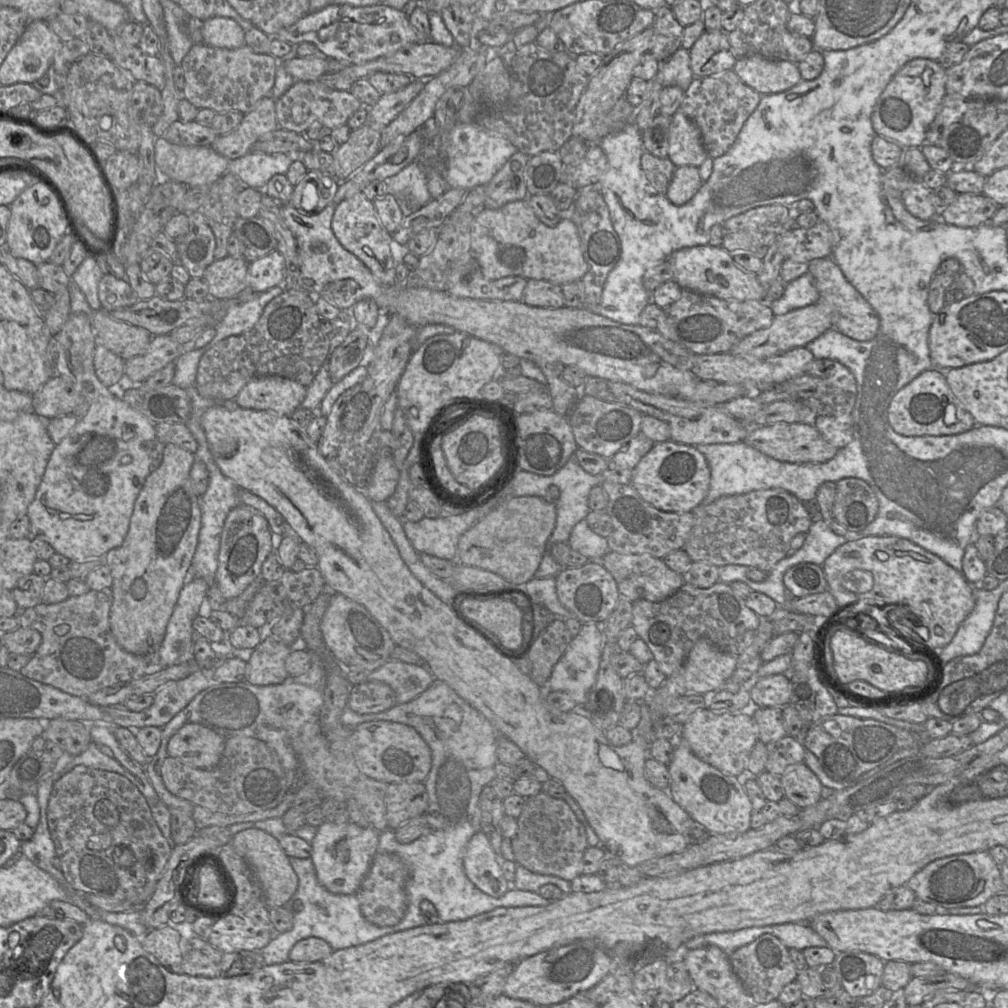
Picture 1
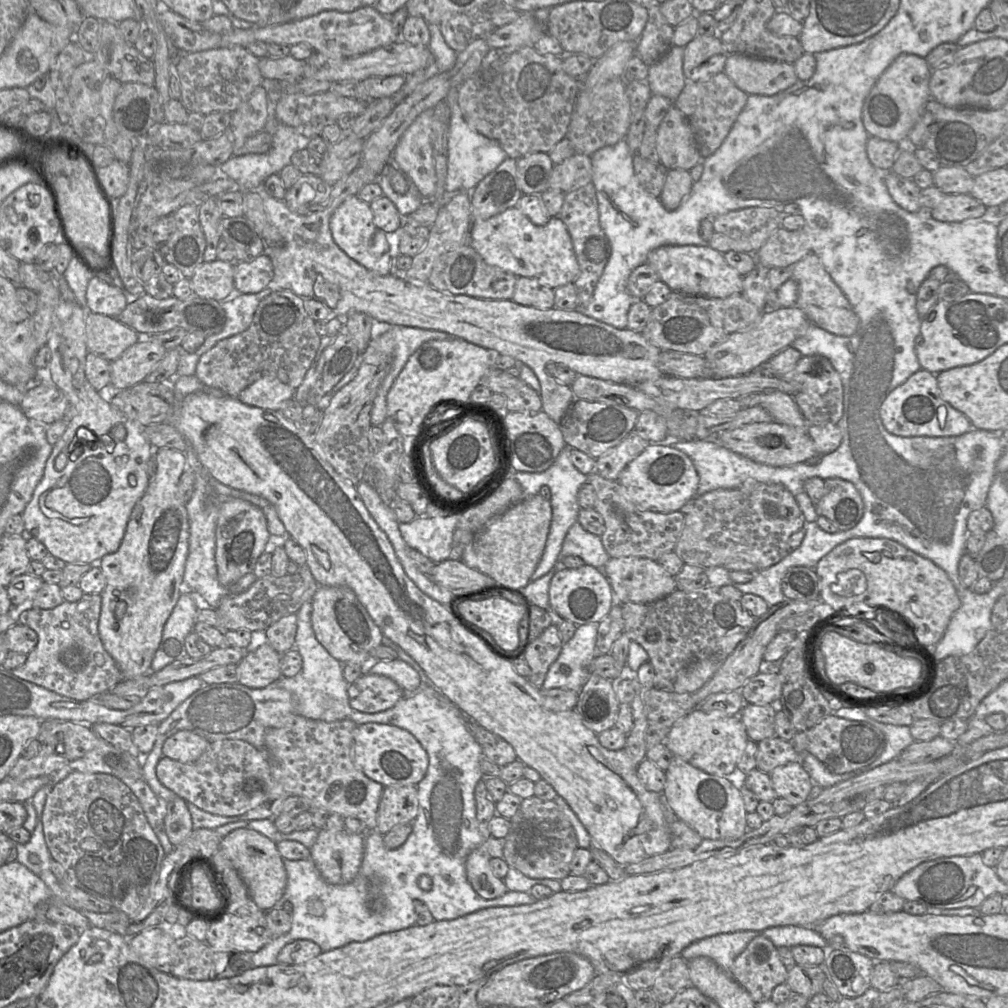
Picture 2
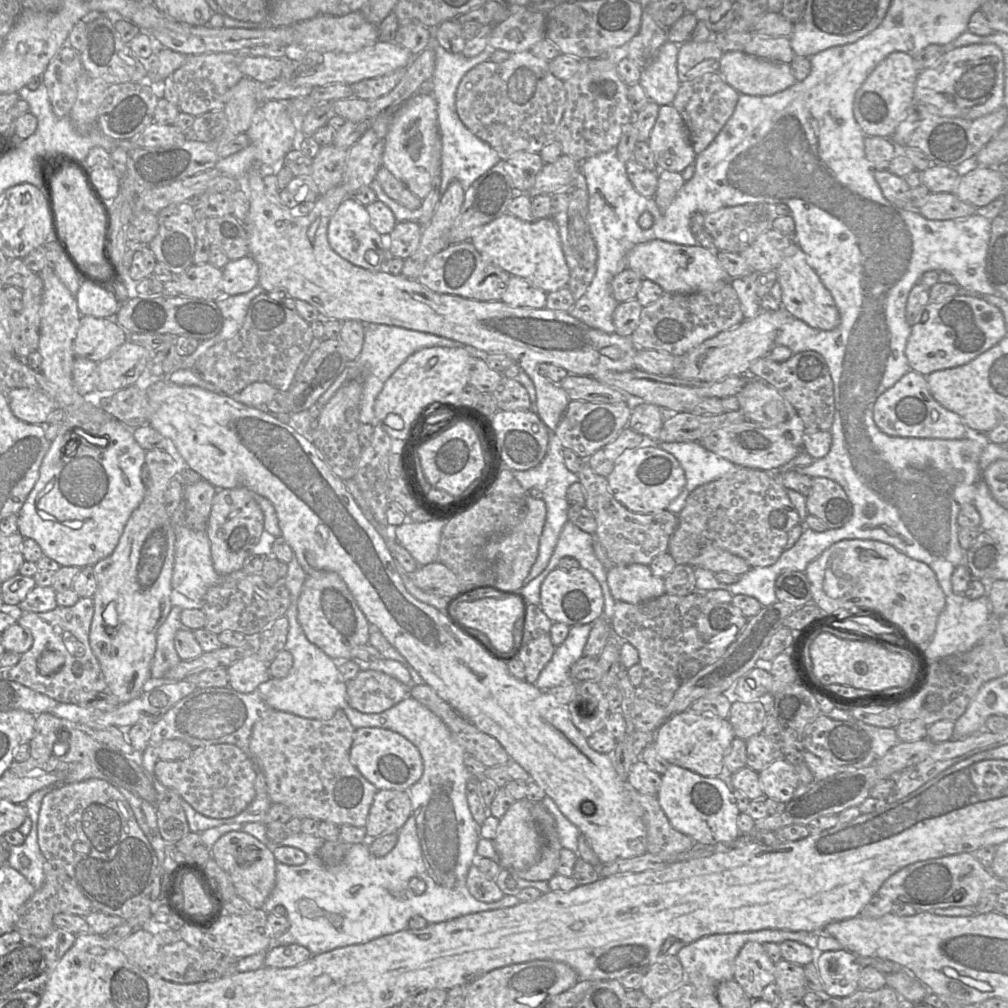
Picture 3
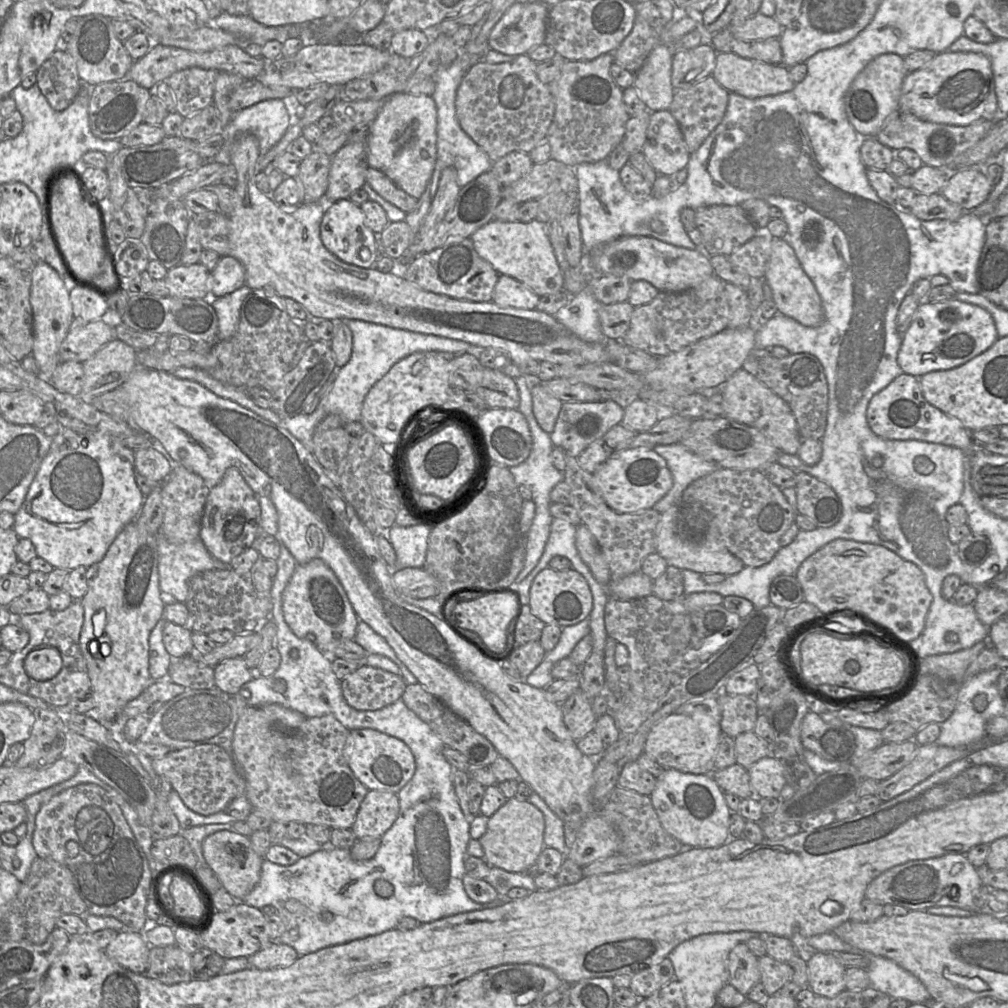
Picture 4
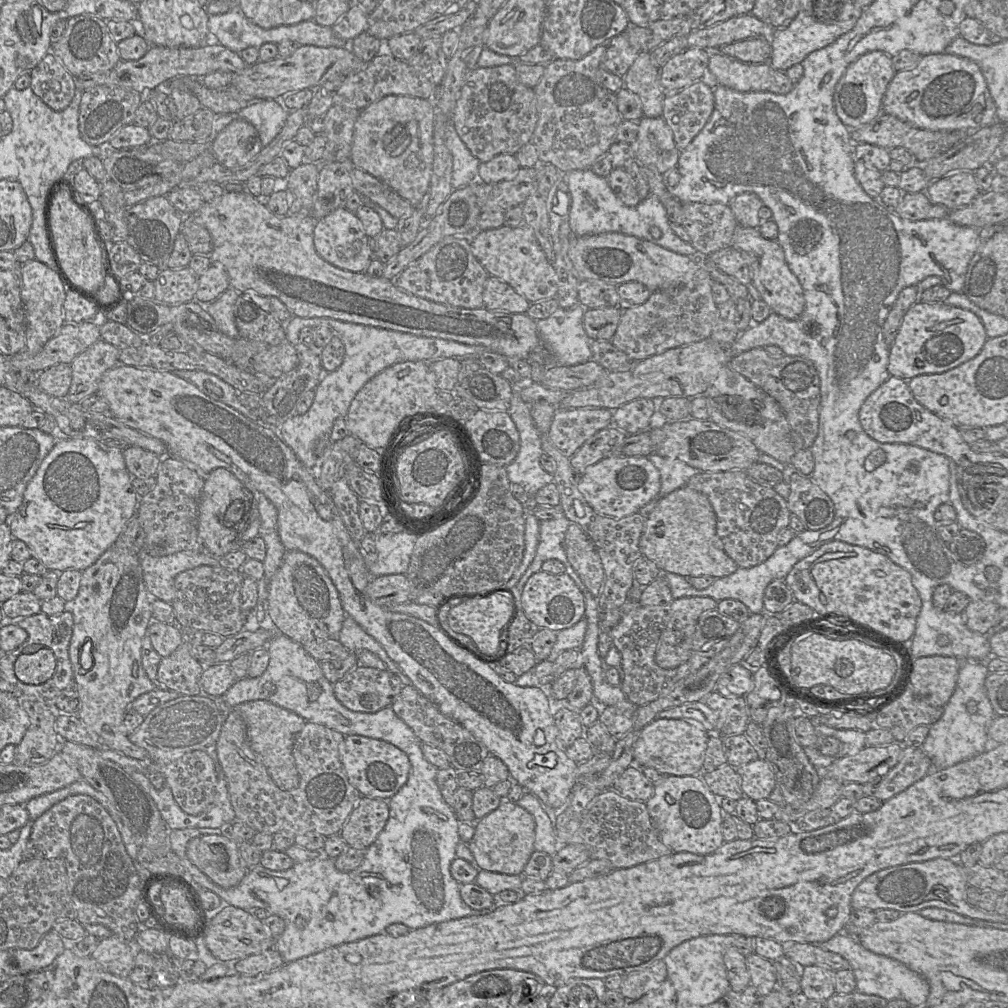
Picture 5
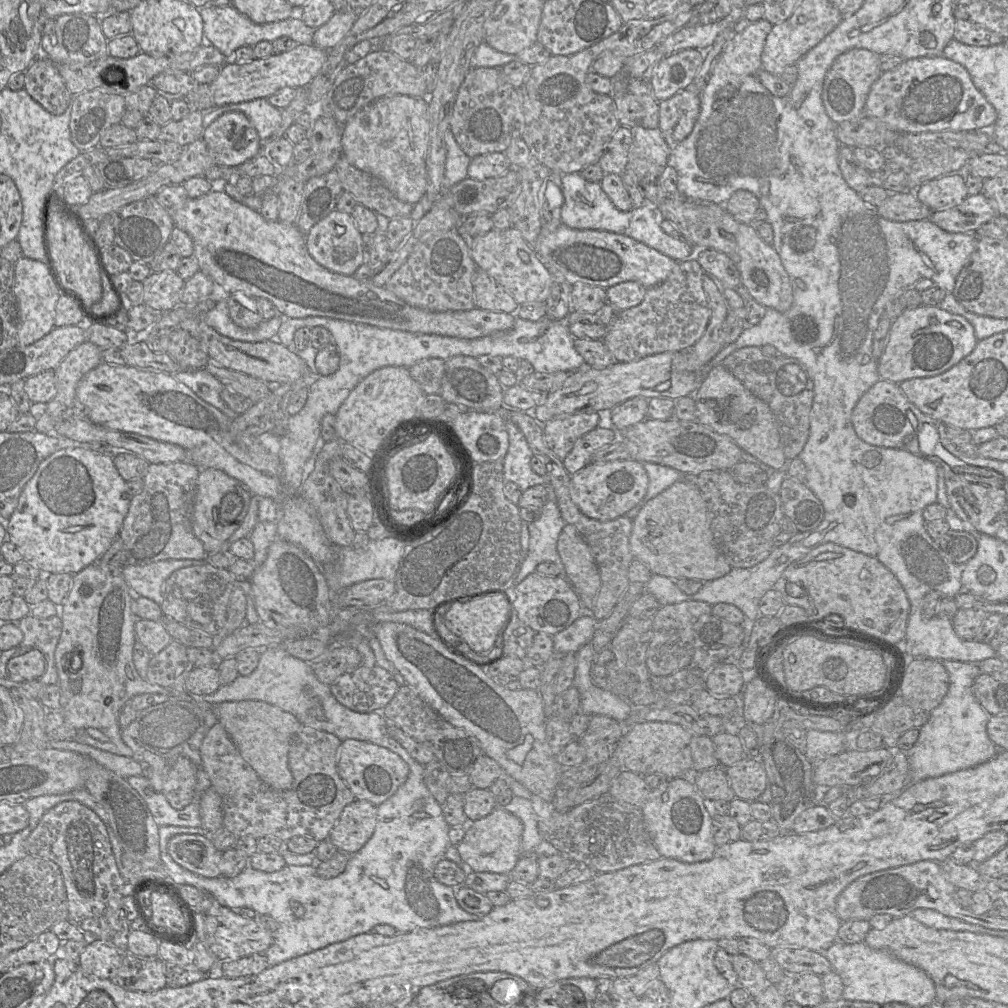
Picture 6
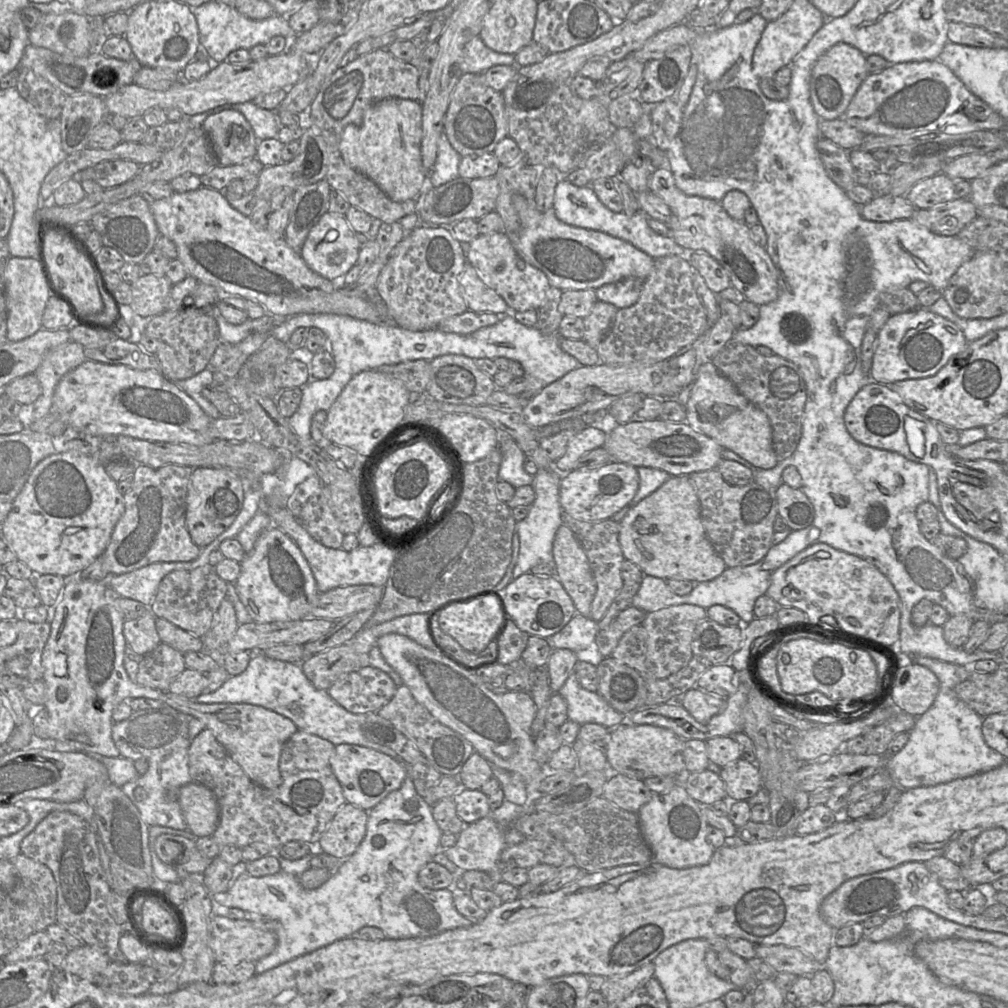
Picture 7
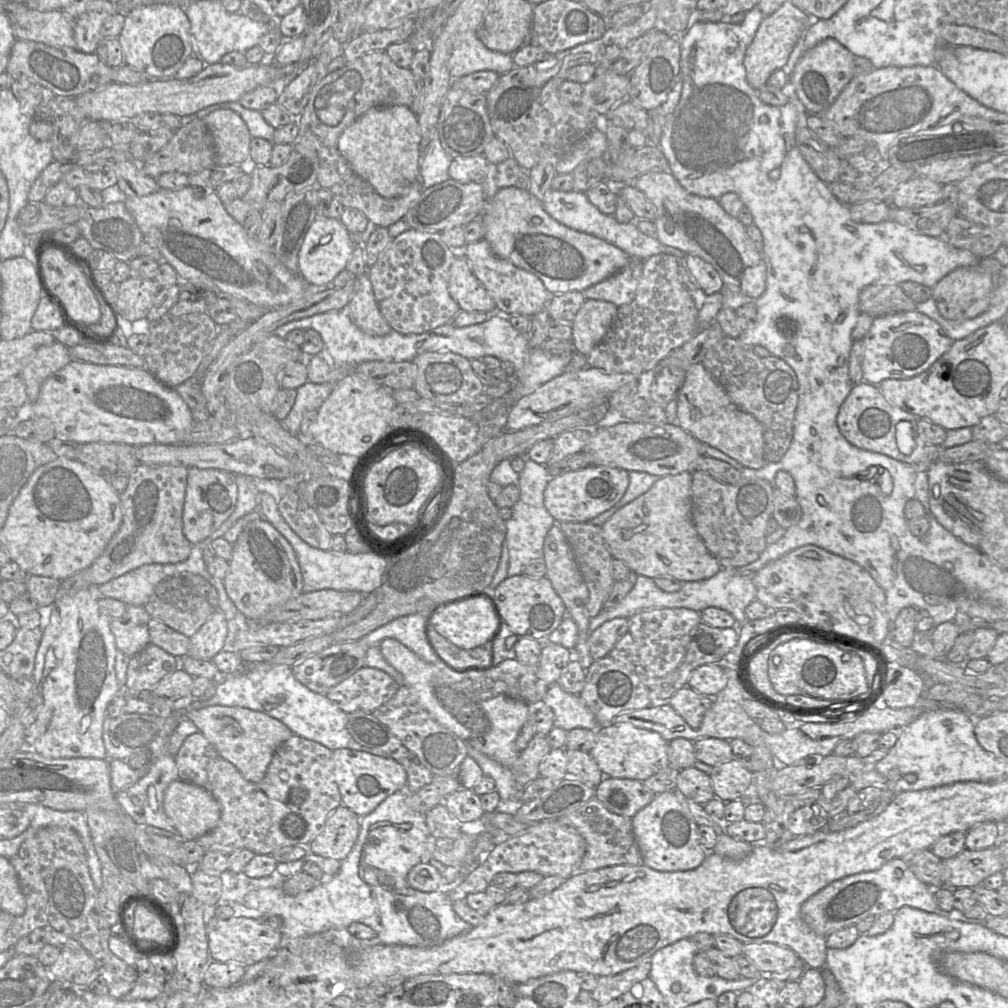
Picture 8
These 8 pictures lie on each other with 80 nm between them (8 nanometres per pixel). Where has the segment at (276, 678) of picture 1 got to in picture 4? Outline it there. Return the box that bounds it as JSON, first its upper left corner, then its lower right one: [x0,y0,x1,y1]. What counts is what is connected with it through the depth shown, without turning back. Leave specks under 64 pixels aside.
[214,657,256,694]

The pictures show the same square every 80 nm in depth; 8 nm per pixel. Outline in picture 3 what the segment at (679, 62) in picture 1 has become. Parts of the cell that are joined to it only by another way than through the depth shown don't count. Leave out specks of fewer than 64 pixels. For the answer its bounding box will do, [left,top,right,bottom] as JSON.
[639,42,680,106]

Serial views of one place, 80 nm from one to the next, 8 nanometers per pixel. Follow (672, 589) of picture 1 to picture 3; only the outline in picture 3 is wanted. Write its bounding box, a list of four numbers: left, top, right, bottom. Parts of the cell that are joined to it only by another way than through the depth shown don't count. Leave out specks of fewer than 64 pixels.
[607,565,665,603]

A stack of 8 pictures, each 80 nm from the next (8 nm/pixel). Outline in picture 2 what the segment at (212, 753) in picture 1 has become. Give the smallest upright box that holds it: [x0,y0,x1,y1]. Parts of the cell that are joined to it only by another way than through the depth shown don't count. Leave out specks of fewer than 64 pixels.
[162,730,212,763]

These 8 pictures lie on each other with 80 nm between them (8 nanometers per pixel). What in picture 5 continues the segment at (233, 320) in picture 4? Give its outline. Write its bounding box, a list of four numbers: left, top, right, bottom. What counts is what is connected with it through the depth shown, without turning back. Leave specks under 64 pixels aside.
[205,287,240,338]

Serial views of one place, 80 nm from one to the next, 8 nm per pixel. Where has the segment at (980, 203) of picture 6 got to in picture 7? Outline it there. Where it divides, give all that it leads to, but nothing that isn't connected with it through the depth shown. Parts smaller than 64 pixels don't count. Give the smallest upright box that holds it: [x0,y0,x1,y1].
[910,198,978,236]

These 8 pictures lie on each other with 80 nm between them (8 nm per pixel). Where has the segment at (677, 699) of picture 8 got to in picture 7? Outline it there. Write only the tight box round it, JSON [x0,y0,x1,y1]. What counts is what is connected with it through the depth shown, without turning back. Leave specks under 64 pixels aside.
[678,687,727,724]

